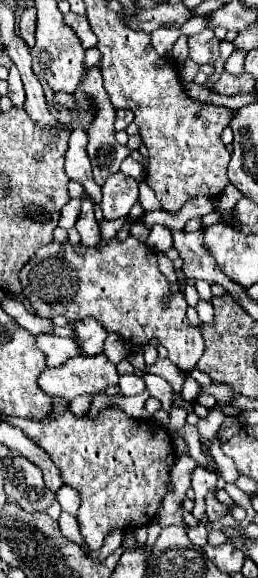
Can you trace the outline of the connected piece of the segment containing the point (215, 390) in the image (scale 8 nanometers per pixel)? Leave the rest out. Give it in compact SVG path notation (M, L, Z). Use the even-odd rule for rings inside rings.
M209 385L209 387L202 387L201 391L205 391L205 393L211 393L215 399L217 399L217 405L221 405L221 407L227 407L227 405L231 405L231 397L235 395L235 391L233 389L229 389L229 387L225 387L225 385Z

